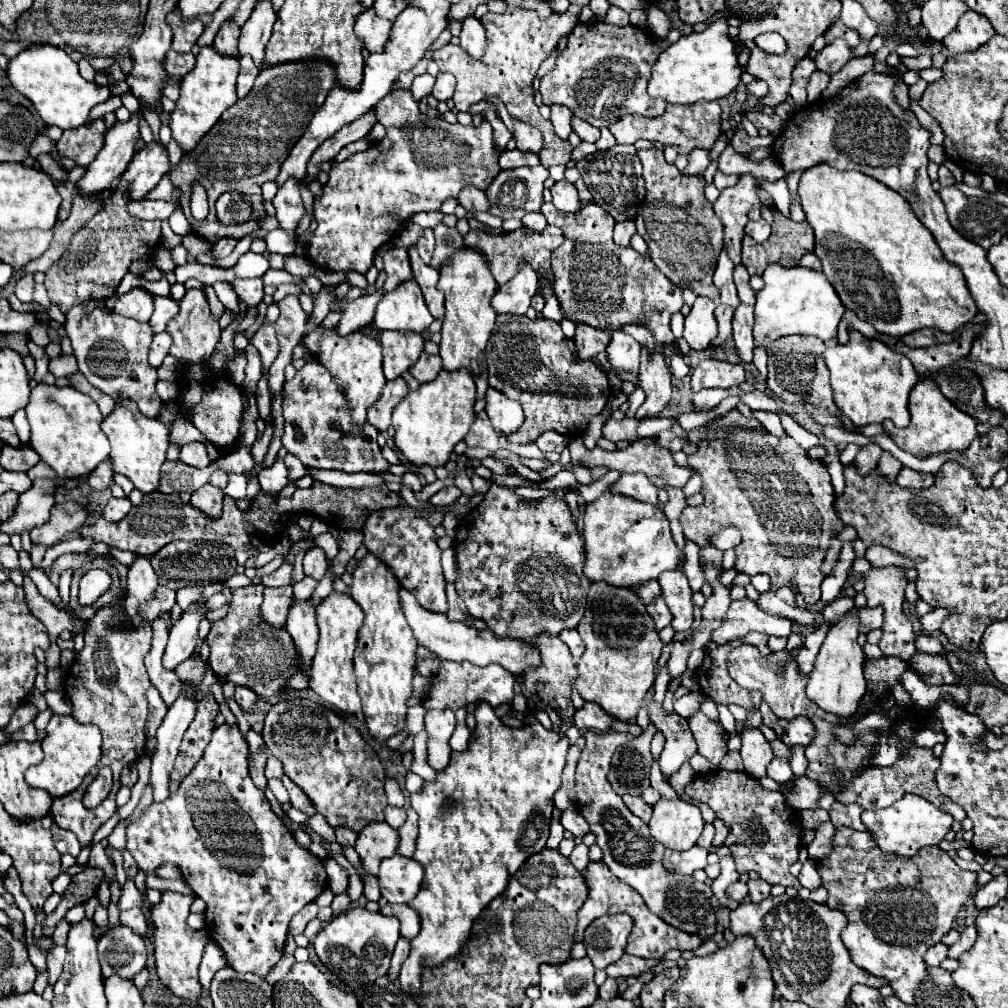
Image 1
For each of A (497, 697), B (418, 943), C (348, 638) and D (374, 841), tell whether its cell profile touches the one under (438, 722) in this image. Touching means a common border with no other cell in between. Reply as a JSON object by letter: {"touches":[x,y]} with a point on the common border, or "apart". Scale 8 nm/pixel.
{"A":{"touches":[442,708]},"B":{"touches":[447,764]},"C":"apart","D":"apart"}

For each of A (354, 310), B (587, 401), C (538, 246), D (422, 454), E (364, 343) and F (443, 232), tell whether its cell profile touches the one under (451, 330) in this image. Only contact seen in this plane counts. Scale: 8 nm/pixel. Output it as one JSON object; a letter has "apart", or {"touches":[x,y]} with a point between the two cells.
{"A":"apart","B":{"touches":[485,350]},"C":{"touches":[485,261]},"D":{"touches":[470,376]},"E":"apart","F":{"touches":[456,250]}}

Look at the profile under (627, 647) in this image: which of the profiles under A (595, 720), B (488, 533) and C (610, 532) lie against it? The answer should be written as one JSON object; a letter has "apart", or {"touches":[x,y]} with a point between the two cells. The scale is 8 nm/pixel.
{"A":{"touches":[602,708]},"B":{"touches":[584,605]},"C":{"touches":[611,584]}}

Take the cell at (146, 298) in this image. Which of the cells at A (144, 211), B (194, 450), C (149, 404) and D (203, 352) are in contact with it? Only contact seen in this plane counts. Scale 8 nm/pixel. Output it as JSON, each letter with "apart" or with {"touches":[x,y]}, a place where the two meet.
{"A":"apart","B":"apart","C":{"touches":[129,317]},"D":"apart"}

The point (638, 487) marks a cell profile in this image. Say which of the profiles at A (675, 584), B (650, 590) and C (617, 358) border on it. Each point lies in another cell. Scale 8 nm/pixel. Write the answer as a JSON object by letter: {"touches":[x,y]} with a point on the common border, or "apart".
{"A":"apart","B":"apart","C":"apart"}

